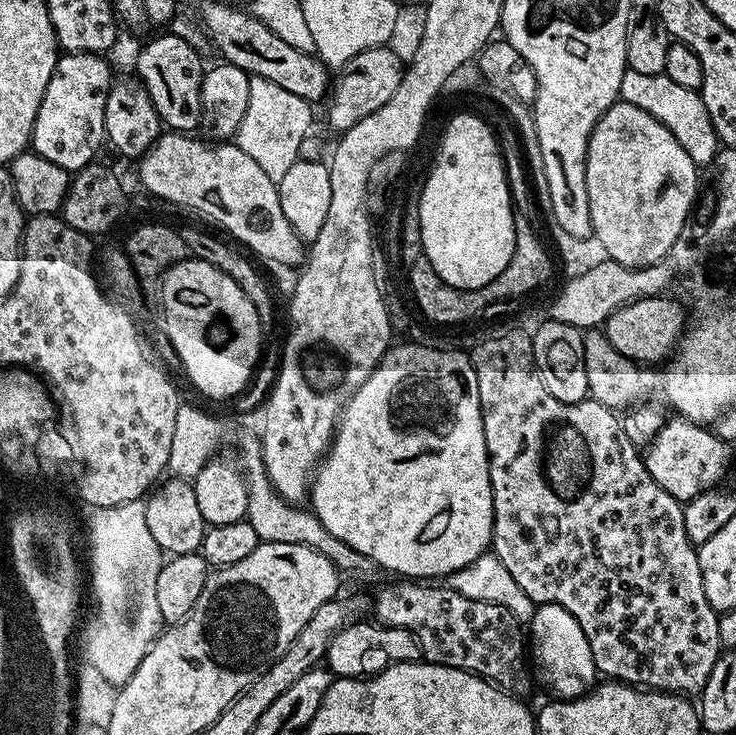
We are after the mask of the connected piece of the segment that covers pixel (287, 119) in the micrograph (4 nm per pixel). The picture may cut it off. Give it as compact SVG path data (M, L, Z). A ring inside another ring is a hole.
M251 76L248 85L250 95L246 114L243 115L234 138L239 148L250 155L272 181L279 184L290 167L301 157L300 150L312 124L313 105L266 78Z

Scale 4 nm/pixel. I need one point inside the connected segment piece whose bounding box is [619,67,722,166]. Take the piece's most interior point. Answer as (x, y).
(683, 112)

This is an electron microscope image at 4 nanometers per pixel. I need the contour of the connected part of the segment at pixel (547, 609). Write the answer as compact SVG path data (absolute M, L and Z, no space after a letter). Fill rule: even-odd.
M541 604L535 609L530 629L530 660L532 656L541 678L556 691L553 693L565 700L574 700L592 691L598 673L590 654L590 642L586 642L586 634L582 634L582 626L578 626L574 614L557 604Z

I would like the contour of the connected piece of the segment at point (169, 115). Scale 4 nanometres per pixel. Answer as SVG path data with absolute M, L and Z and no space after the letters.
M171 34L156 36L140 52L136 60L135 75L144 84L154 110L158 110L161 125L165 129L185 134L195 133L201 127L204 111L202 110L202 82L206 71L205 57L194 46L182 38Z

